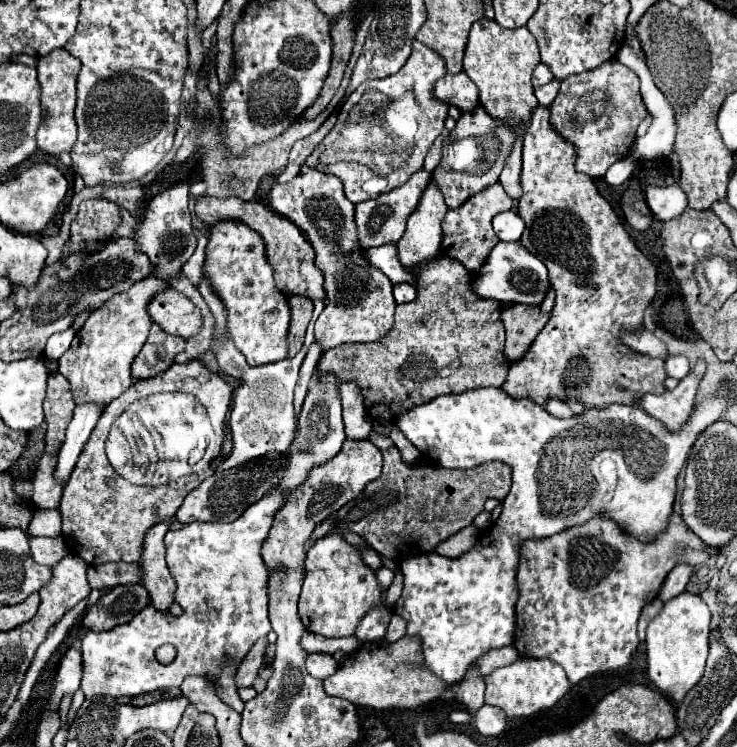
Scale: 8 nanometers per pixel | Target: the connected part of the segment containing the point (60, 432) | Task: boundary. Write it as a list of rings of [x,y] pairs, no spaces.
[[[48,376],[44,414],[46,414],[46,452],[54,454],[64,438],[64,430],[74,414],[74,398],[64,376]]]

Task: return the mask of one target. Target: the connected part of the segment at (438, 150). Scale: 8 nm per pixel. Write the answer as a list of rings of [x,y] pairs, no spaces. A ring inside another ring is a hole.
[[[438,136],[438,138],[434,140],[434,144],[430,146],[428,154],[426,154],[424,168],[426,168],[428,172],[432,172],[432,170],[440,164],[440,158],[442,158],[442,142],[444,142],[444,138],[442,138],[442,136]]]

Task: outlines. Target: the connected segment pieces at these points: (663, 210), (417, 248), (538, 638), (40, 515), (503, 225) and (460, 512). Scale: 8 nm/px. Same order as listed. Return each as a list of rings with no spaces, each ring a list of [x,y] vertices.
[[[678,182],[666,187],[648,186],[645,190],[645,201],[658,220],[672,220],[688,208],[686,194],[682,192]]]
[[[430,184],[416,208],[408,218],[408,228],[398,242],[398,260],[402,266],[414,266],[426,258],[434,258],[442,242],[442,218],[448,212],[442,192]]]
[[[672,514],[670,520],[668,520],[668,526],[652,540],[652,542],[642,542],[634,536],[630,536],[628,532],[624,532],[618,522],[606,518],[606,516],[594,516],[590,518],[590,522],[584,522],[580,526],[574,526],[574,528],[568,528],[568,530],[562,530],[554,536],[548,536],[548,538],[538,538],[538,540],[524,540],[520,544],[520,564],[518,564],[518,574],[516,574],[516,580],[518,580],[518,602],[516,602],[516,638],[514,638],[514,646],[518,650],[520,656],[534,656],[534,658],[550,658],[554,662],[558,662],[568,680],[572,684],[578,684],[580,680],[596,674],[596,672],[610,672],[610,670],[620,670],[622,666],[626,666],[638,646],[638,634],[636,634],[636,622],[638,622],[638,616],[640,616],[640,610],[644,604],[652,602],[664,582],[664,578],[668,576],[668,572],[678,566],[678,564],[686,564],[686,558],[688,556],[688,564],[690,566],[702,566],[706,564],[714,554],[708,552],[708,544],[702,542],[700,538],[694,538],[694,534],[690,534],[688,526],[684,526],[682,518],[678,514]]]
[[[36,510],[30,522],[30,536],[60,536],[62,518],[58,510]]]
[[[508,210],[508,212],[500,212],[496,218],[494,218],[494,232],[496,236],[502,240],[502,242],[516,242],[520,240],[522,232],[524,232],[524,222],[522,218]]]
[[[372,430],[368,440],[378,446],[384,456],[382,476],[370,482],[354,502],[340,508],[332,520],[336,532],[350,530],[362,536],[384,558],[396,560],[410,554],[432,552],[440,542],[470,526],[490,496],[504,500],[510,490],[512,470],[504,462],[486,462],[466,472],[446,470],[434,464],[426,466],[426,470],[414,470],[414,466],[402,462],[398,448],[388,436],[374,434]]]

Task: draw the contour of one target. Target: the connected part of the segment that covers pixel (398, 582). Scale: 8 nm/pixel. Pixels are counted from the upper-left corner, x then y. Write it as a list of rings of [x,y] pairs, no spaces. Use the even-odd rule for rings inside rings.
[[[396,572],[396,576],[394,576],[394,582],[392,582],[392,586],[384,592],[384,598],[386,598],[386,604],[394,604],[398,598],[400,598],[400,594],[402,594],[402,572]]]

